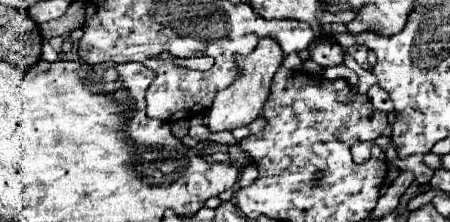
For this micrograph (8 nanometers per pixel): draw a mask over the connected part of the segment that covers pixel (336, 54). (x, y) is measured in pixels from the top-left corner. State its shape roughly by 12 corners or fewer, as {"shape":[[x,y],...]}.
{"shape":[[319,38],[311,60],[319,66],[343,64],[343,48]]}

